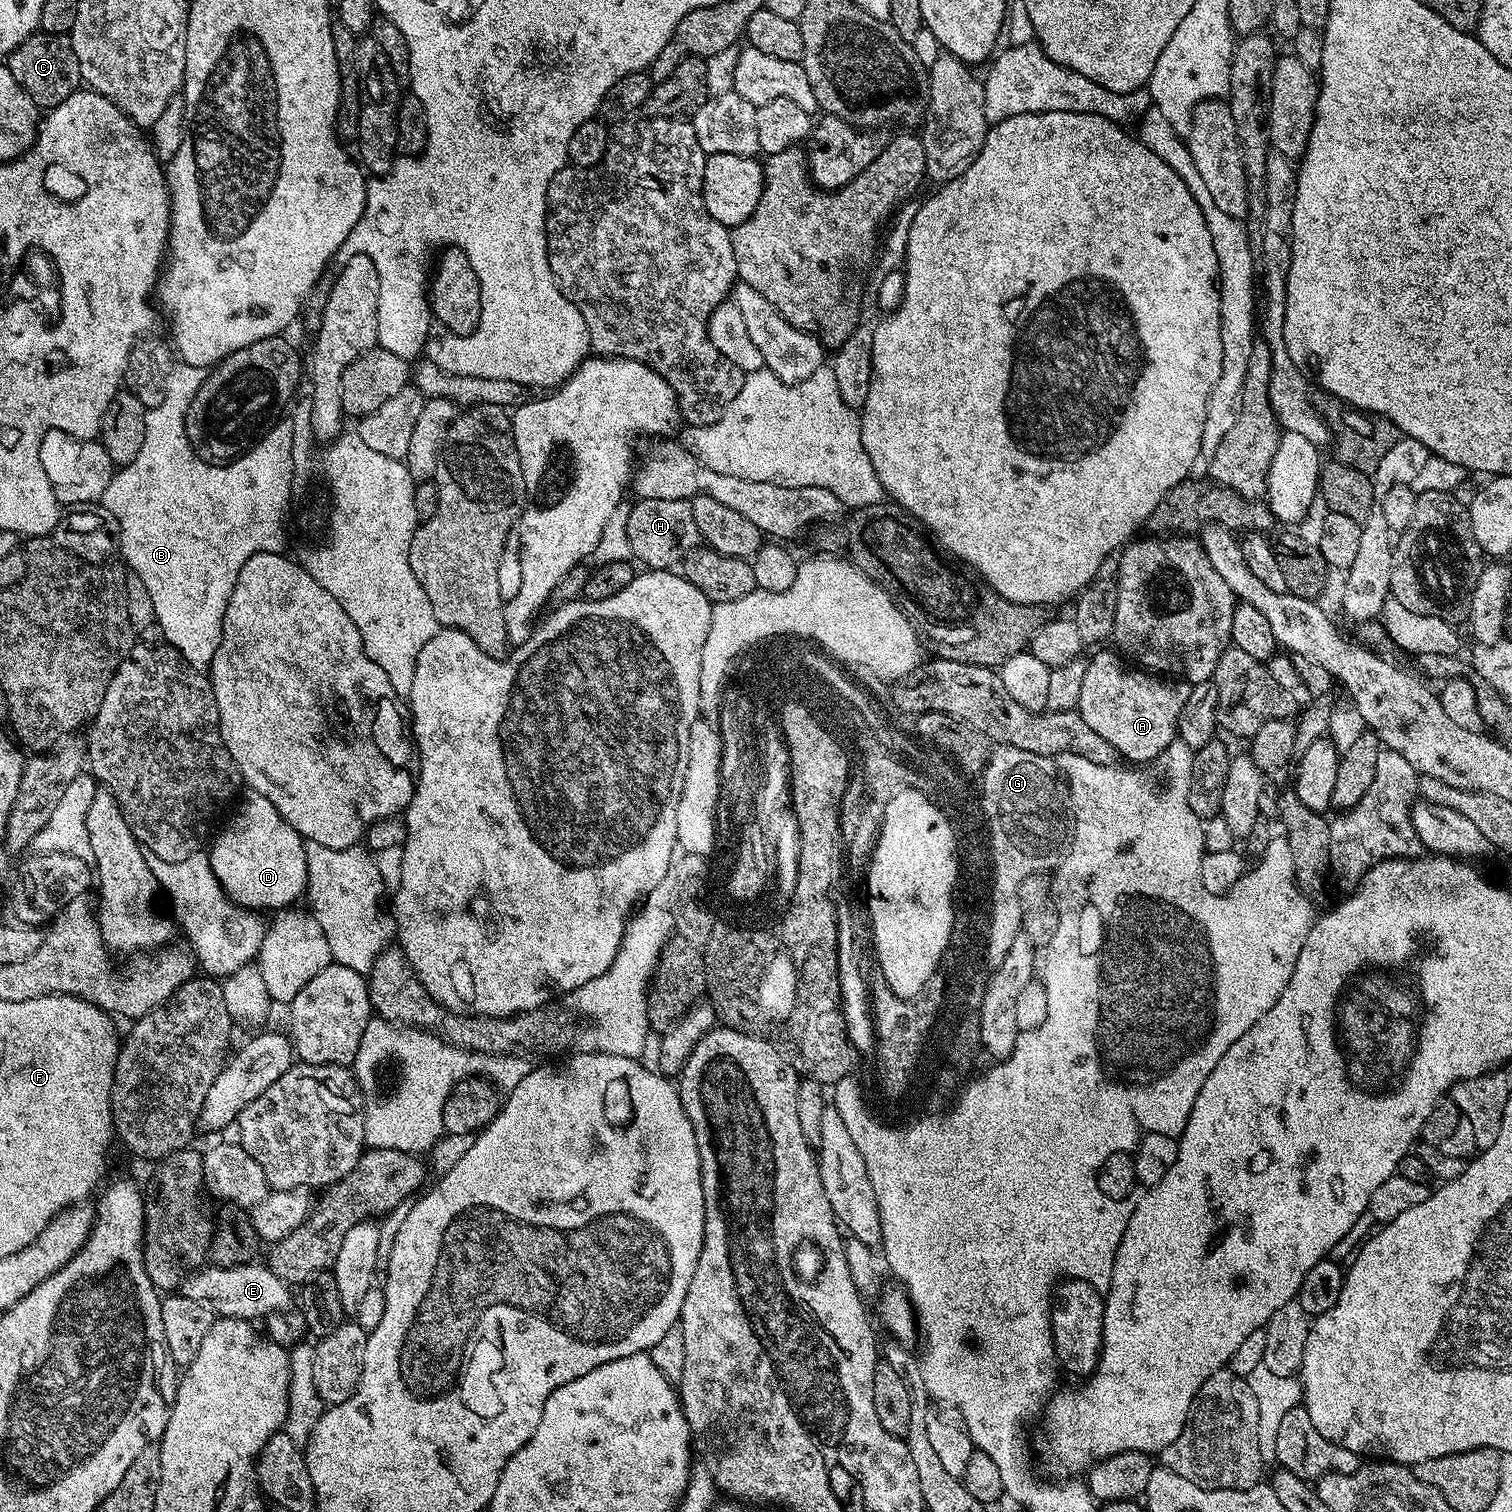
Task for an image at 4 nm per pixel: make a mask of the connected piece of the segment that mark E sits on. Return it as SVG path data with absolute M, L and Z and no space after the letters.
M253 1262L251 1264L230 1266L229 1268L217 1268L215 1266L198 1268L184 1277L178 1292L179 1295L190 1298L194 1302L199 1302L201 1306L206 1306L206 1310L210 1310L217 1317L229 1316L235 1320L256 1322L259 1316L272 1316L275 1312L284 1311L284 1313L287 1313L289 1311L287 1308L292 1304L293 1289L282 1278L278 1278L278 1274L274 1274L267 1263Z

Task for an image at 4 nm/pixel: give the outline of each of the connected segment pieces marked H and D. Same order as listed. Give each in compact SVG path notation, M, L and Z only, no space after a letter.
M653 500L635 501L636 505L628 508L626 534L632 547L632 556L644 563L648 570L668 570L679 565L680 561L692 548L701 543L700 531L694 523L692 505L687 500Z
M255 794L249 797L237 810L236 817L225 826L224 833L216 841L211 841L212 868L233 904L253 910L291 909L296 896L303 897L308 886L306 841L296 833L294 826L290 826L290 822L286 822L286 818L282 818L282 814L278 814L278 810L274 810L274 802L270 802L270 798Z

